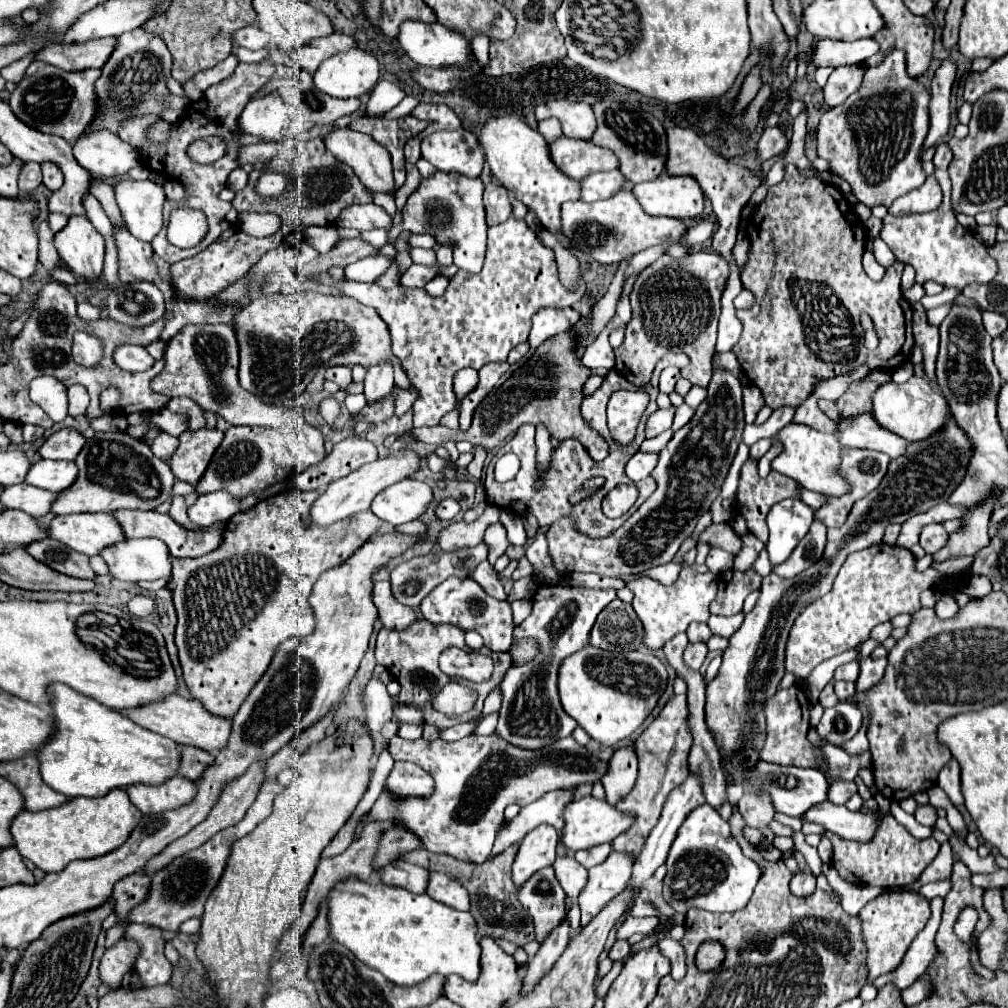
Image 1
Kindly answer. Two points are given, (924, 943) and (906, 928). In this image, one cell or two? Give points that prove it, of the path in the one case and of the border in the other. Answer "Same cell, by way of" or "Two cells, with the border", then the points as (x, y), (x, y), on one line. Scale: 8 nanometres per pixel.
Two cells, with the border (878, 978), (895, 971), (900, 966), (912, 941), (914, 941), (918, 933), (924, 929), (926, 923), (930, 920), (931, 909), (929, 902)

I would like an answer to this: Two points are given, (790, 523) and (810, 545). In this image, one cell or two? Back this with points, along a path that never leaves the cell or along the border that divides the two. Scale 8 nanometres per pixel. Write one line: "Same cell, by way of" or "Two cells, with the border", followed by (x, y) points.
Two cells, with the border (773, 568), (790, 558), (792, 551), (808, 534), (815, 518)

